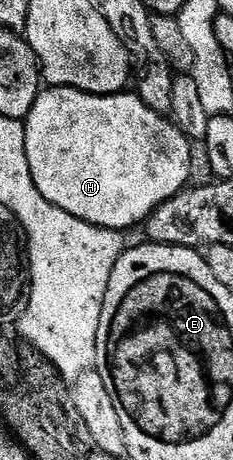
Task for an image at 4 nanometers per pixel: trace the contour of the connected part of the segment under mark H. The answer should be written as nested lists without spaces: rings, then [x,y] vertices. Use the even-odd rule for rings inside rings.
[[[47,87],[40,90],[33,109],[27,114],[23,123],[25,129],[25,157],[29,157],[29,173],[33,173],[33,185],[57,209],[65,209],[65,213],[73,213],[73,217],[81,217],[89,225],[104,227],[110,231],[130,232],[130,227],[146,224],[147,218],[155,212],[165,201],[179,194],[188,186],[187,178],[191,175],[191,147],[192,140],[188,139],[167,115],[158,115],[145,101],[141,101],[134,93],[120,93],[118,95],[90,95],[79,91],[76,87]]]

